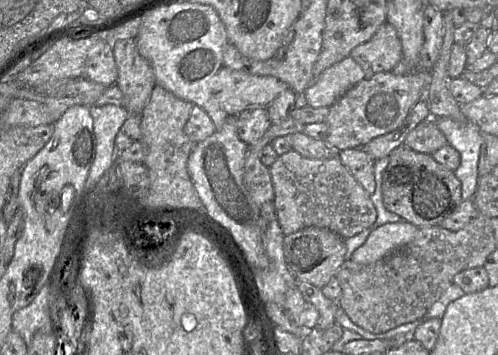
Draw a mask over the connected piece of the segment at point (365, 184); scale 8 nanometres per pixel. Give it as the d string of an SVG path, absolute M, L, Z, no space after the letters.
M351 148L338 152L341 163L349 170L363 189L371 196L375 191L375 159L363 148Z

